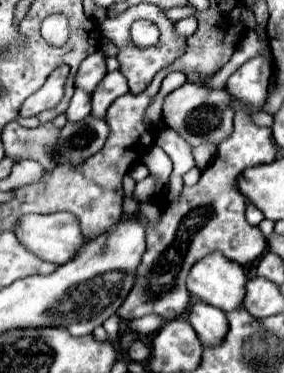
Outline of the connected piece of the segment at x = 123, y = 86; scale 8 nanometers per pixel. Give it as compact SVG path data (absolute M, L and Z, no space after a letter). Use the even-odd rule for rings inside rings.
M113 71L113 73L107 73L103 77L103 81L97 85L95 93L93 93L93 109L91 109L91 115L97 117L97 119L103 119L109 105L125 95L129 91L127 87L127 79L119 73L119 71Z

